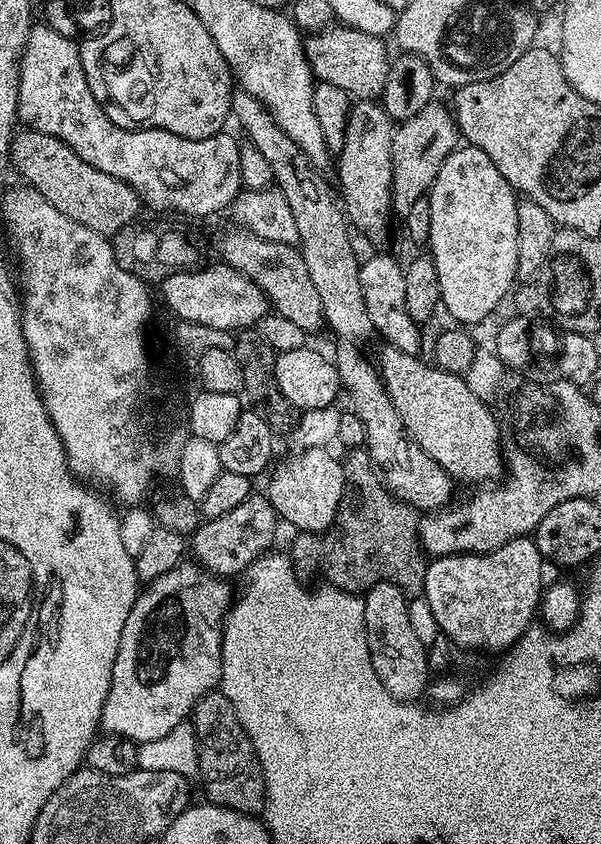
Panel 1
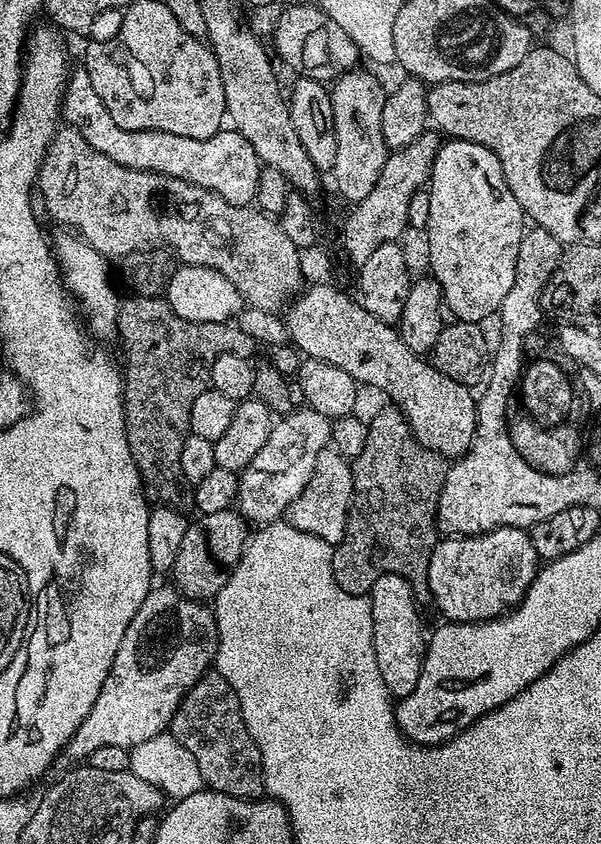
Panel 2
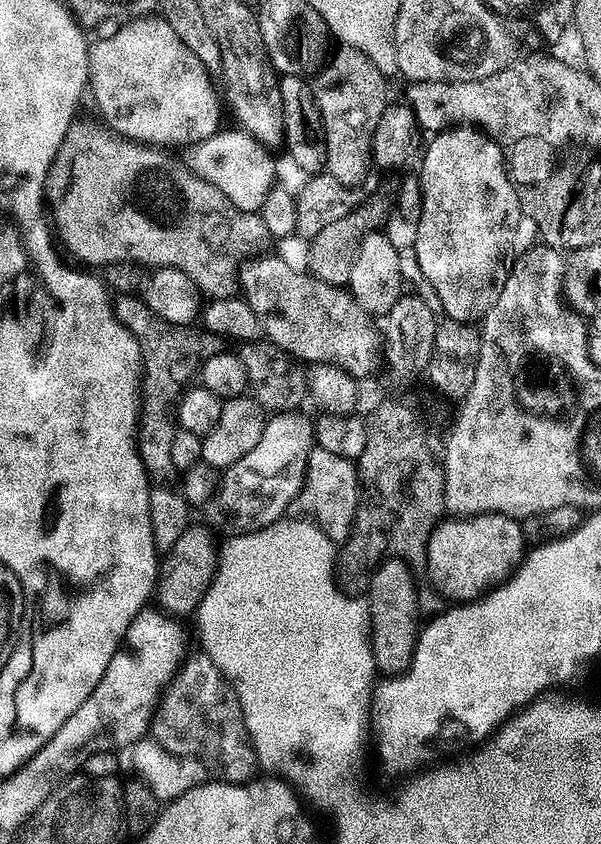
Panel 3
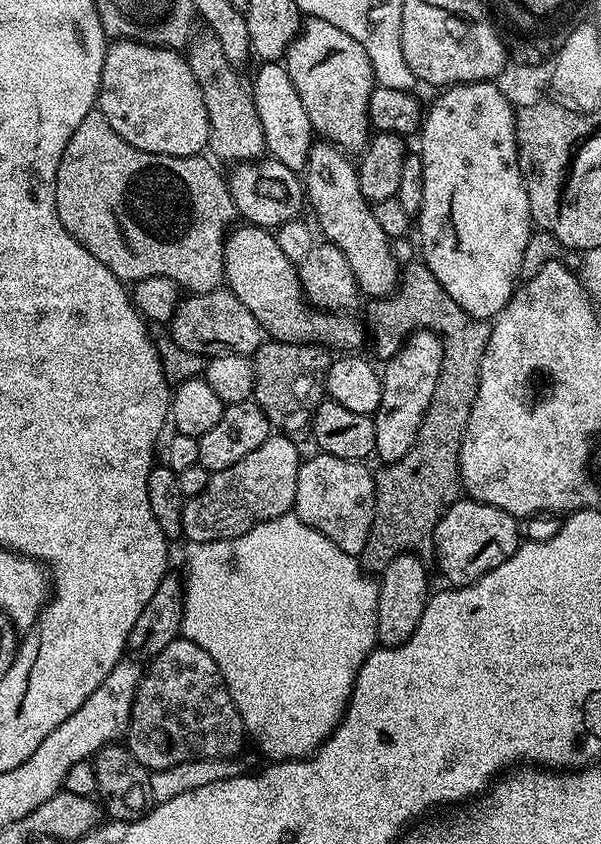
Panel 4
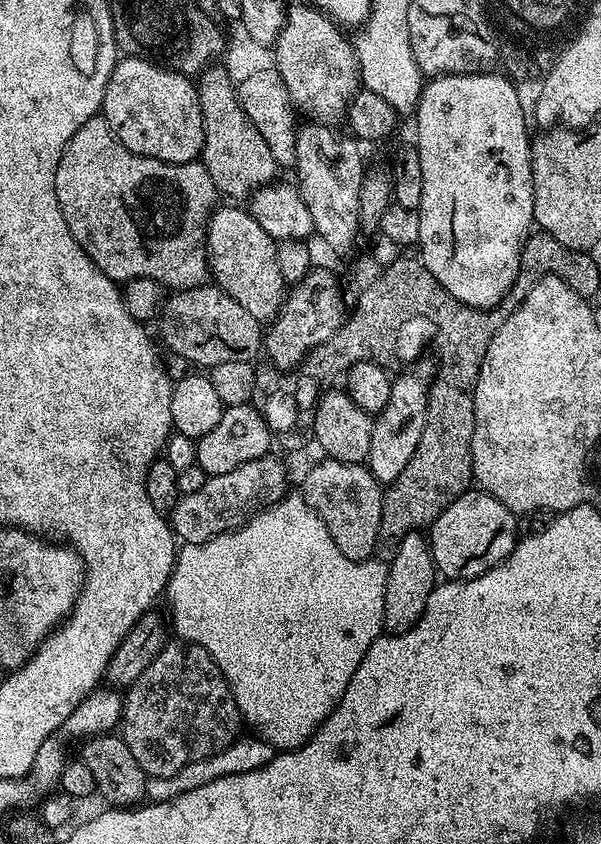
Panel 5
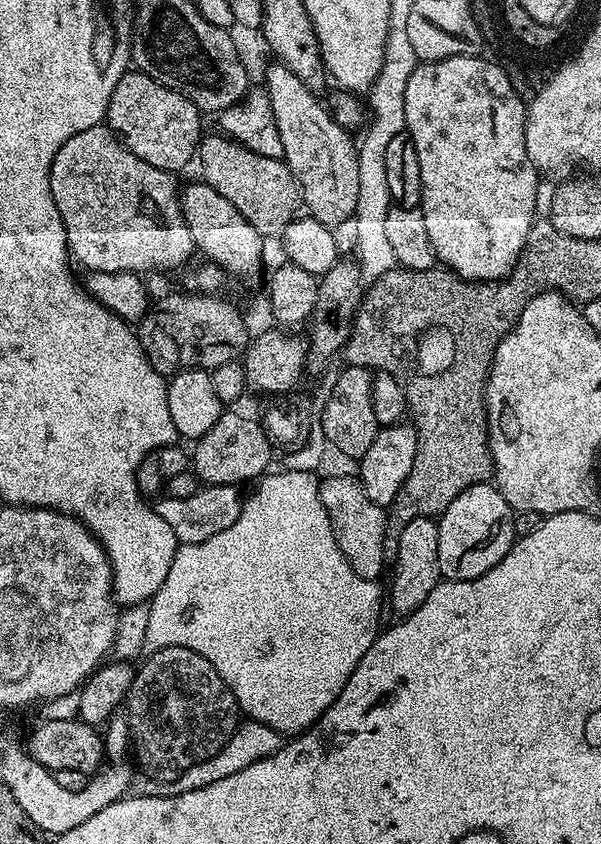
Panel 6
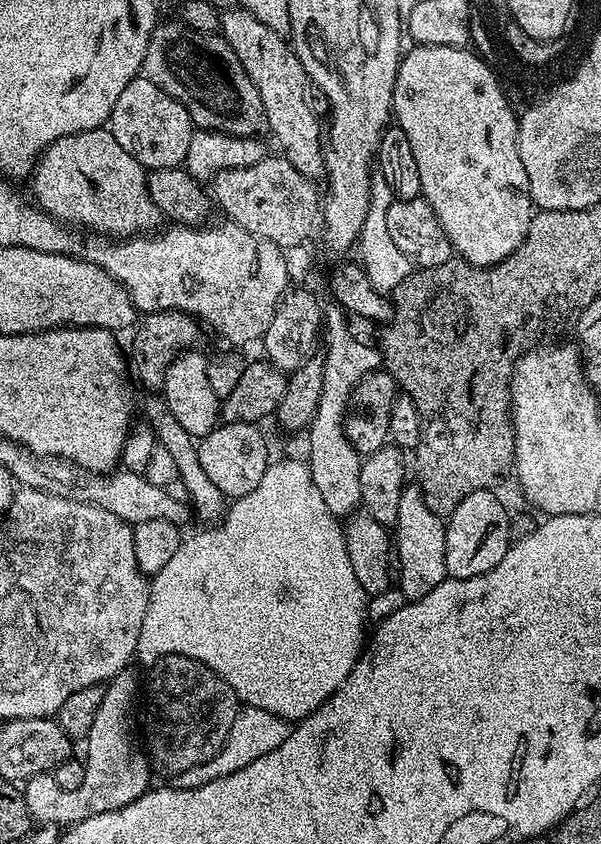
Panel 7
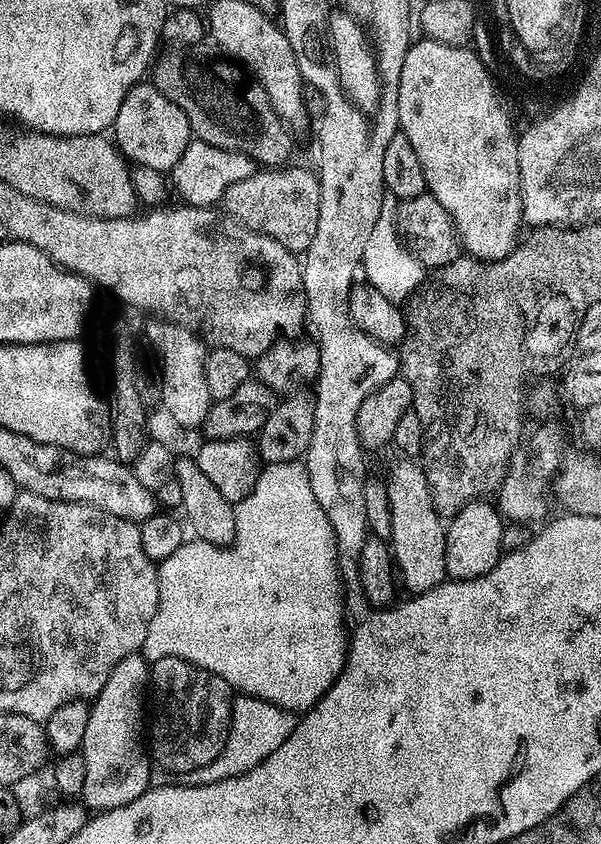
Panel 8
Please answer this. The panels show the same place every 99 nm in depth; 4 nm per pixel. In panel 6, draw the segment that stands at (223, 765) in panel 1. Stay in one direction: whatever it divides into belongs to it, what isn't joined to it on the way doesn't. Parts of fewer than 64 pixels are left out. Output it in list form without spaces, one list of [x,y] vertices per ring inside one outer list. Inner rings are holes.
[[[170,646],[160,648],[147,658],[149,660],[144,665],[136,668],[136,677],[126,701],[130,748],[134,753],[135,763],[140,763],[147,779],[170,782],[186,774],[190,766],[206,762],[206,758],[218,754],[218,750],[226,746],[228,739],[236,732],[238,709],[234,694],[230,694],[226,682],[218,678],[218,670],[214,670],[214,666],[210,666],[210,662],[202,658],[202,654],[194,654],[194,650],[182,646]]]

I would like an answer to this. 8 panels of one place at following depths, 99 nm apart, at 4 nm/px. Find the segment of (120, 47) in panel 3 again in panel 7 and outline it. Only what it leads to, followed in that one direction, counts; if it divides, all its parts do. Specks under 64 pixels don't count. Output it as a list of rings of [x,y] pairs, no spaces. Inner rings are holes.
[[[142,74],[135,76],[126,90],[118,94],[118,102],[114,102],[107,127],[114,134],[118,146],[122,146],[126,154],[134,154],[146,170],[181,167],[190,150],[190,138],[194,131],[188,111],[177,100],[170,98],[166,90],[154,86],[154,82]]]

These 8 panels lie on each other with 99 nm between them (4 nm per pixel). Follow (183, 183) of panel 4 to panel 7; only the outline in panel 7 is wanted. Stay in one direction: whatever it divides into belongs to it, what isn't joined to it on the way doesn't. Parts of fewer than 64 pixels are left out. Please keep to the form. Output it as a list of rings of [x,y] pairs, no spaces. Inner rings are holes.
[[[107,127],[80,132],[76,136],[58,138],[40,154],[30,177],[35,203],[48,215],[68,226],[79,226],[92,234],[109,238],[127,238],[137,234],[148,234],[161,227],[162,213],[150,198],[148,172],[134,154],[126,154]]]

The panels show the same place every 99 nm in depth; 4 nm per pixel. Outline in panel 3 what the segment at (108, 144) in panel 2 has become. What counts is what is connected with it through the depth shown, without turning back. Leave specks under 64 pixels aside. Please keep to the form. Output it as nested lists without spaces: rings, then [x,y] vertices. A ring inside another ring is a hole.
[[[243,130],[215,132],[210,138],[191,145],[186,163],[193,172],[197,172],[206,182],[218,186],[238,210],[259,212],[266,202],[272,188],[277,183],[276,164],[265,145],[260,144],[252,135]]]

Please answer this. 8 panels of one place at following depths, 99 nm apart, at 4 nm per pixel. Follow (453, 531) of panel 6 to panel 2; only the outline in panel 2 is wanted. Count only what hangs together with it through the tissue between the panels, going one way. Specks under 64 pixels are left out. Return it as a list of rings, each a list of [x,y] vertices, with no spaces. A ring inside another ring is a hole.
[[[495,528],[477,536],[448,536],[437,539],[432,548],[428,596],[445,621],[476,624],[519,604],[537,571],[534,542],[523,528]]]

